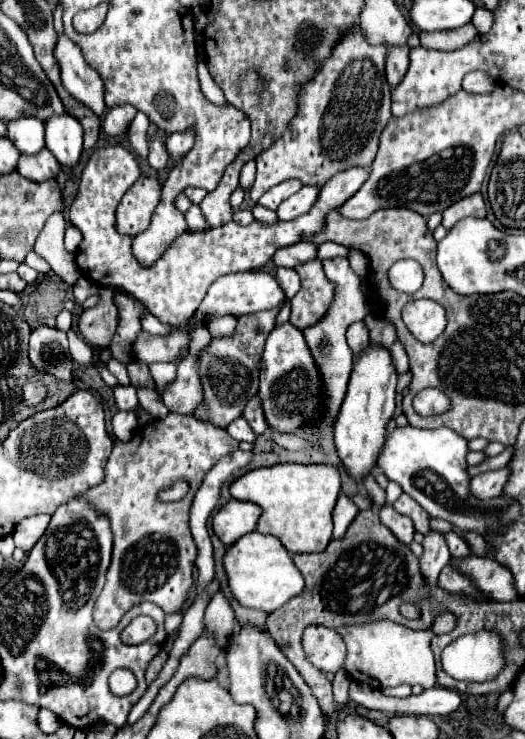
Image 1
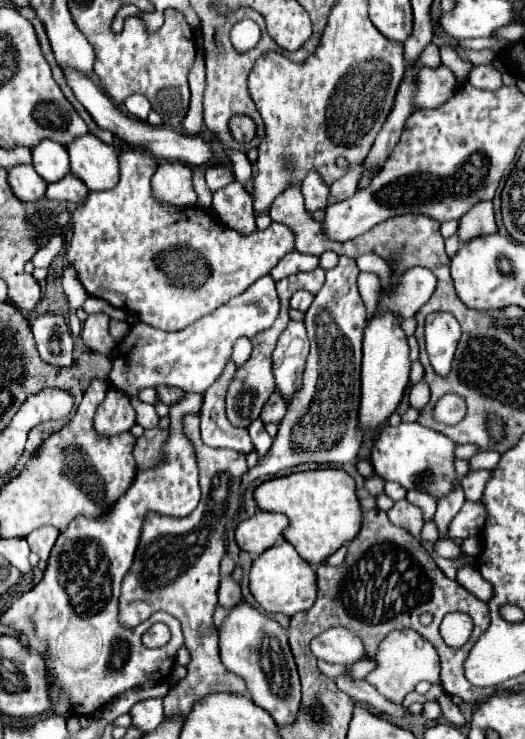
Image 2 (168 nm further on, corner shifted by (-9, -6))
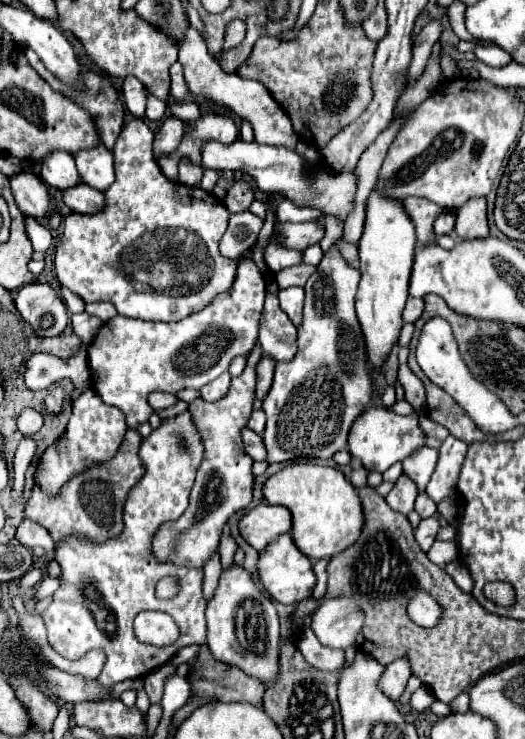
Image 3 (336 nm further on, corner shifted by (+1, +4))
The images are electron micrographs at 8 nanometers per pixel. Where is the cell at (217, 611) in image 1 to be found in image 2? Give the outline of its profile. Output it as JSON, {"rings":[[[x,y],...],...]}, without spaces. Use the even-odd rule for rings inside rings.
{"rings":[[[226,576],[224,580],[220,580],[220,588],[218,588],[218,604],[222,608],[228,608],[232,610],[236,604],[242,602],[242,596],[240,596],[240,586],[238,582],[234,582],[230,576]]]}

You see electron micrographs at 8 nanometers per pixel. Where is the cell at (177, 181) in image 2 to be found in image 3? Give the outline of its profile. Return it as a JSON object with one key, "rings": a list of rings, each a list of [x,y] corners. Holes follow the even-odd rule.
{"rings":[[[166,116],[154,138],[154,154],[160,156],[160,152],[172,152],[172,148],[180,144],[182,134],[184,134],[184,120],[176,116]]]}

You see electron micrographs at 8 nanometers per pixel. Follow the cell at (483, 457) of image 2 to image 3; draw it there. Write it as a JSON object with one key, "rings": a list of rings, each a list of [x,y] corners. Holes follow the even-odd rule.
{"rings":[[[448,436],[444,440],[444,444],[440,446],[440,458],[438,458],[436,470],[426,486],[426,494],[434,502],[440,502],[440,500],[456,494],[458,472],[464,462],[466,450],[468,450],[468,444],[454,438],[454,436]]]}

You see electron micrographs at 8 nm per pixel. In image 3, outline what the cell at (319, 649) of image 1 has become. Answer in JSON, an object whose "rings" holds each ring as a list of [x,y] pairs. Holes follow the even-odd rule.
{"rings":[[[338,596],[324,600],[312,616],[312,630],[330,648],[350,648],[364,624],[364,612],[354,598]]]}

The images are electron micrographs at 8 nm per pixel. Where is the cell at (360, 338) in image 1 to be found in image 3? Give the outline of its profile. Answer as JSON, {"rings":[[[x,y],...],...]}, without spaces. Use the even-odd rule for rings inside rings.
{"rings":[[[342,238],[336,240],[334,244],[338,247],[340,253],[346,261],[352,262],[358,258],[357,245],[346,242]]]}

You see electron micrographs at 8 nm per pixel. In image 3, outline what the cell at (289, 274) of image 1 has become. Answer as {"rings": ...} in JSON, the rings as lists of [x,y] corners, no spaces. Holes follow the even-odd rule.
{"rings":[[[286,288],[278,292],[280,306],[298,328],[302,324],[302,308],[304,308],[304,288]]]}

